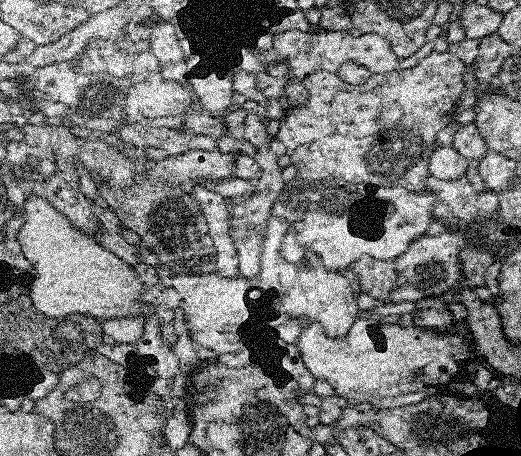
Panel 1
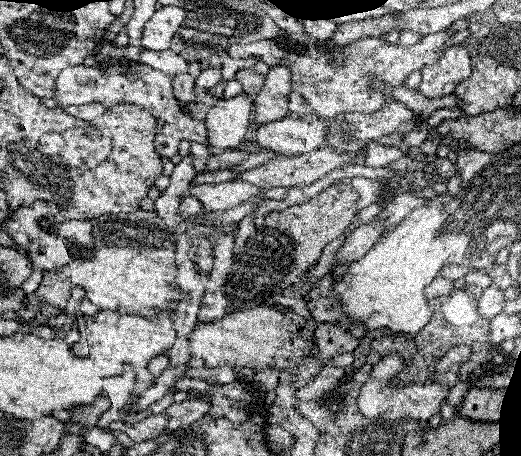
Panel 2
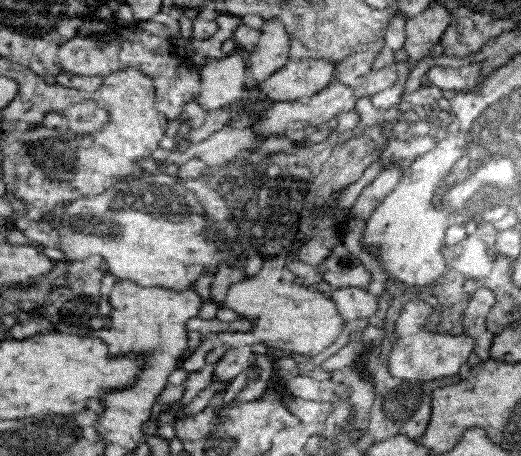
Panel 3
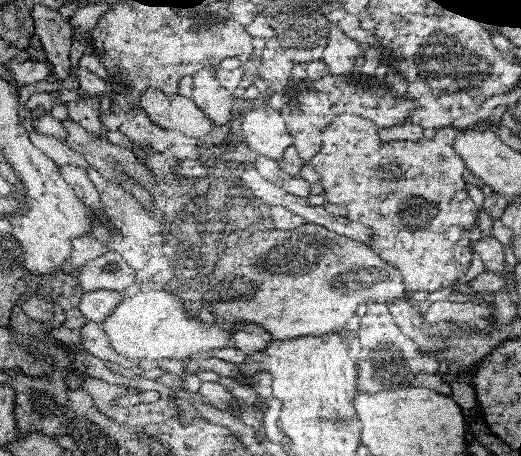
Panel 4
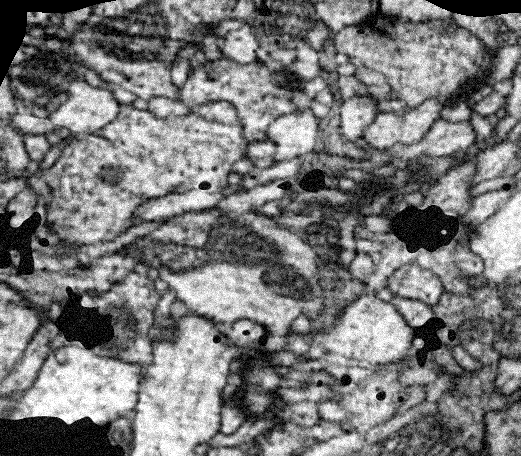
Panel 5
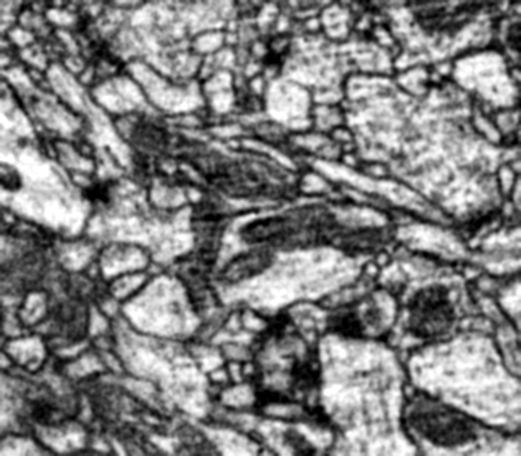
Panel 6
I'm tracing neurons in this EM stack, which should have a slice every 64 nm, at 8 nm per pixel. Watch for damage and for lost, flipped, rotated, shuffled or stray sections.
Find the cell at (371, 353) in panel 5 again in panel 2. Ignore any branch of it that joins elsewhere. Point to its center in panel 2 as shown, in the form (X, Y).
(261, 337)

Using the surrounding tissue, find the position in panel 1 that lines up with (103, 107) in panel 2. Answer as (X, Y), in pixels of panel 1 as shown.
(340, 73)

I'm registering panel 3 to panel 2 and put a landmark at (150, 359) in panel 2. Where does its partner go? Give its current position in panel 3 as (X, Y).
(180, 321)

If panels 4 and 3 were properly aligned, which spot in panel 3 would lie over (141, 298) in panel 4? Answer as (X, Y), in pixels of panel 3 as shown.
(314, 291)

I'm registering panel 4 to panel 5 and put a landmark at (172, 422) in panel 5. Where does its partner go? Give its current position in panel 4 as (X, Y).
(320, 447)

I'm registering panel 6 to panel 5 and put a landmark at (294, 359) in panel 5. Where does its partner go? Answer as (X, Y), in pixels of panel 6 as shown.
(247, 337)

